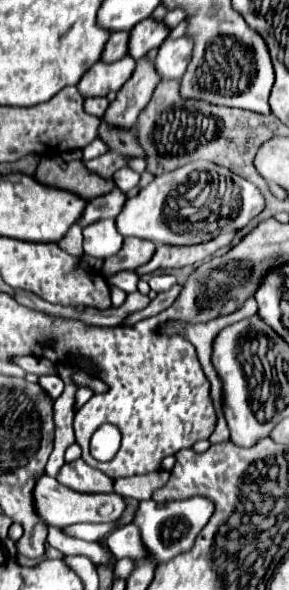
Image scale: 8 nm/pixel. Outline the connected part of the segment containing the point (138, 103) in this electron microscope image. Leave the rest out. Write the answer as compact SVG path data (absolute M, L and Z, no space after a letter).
M148 57L138 59L132 77L126 81L126 85L122 85L118 97L110 103L102 119L108 121L108 125L120 125L120 129L132 127L140 111L148 105L158 83L160 83L160 75L154 63Z

